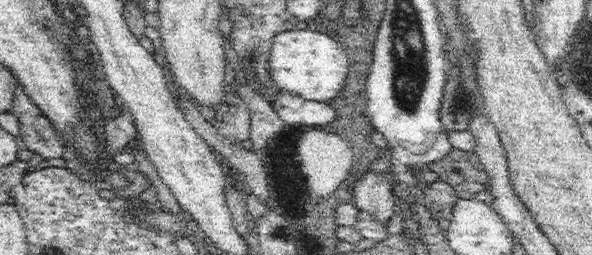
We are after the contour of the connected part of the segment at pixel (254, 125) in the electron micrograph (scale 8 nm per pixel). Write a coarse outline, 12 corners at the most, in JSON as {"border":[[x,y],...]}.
{"border":[[240,80],[252,148],[261,150],[286,127],[266,97]]}

